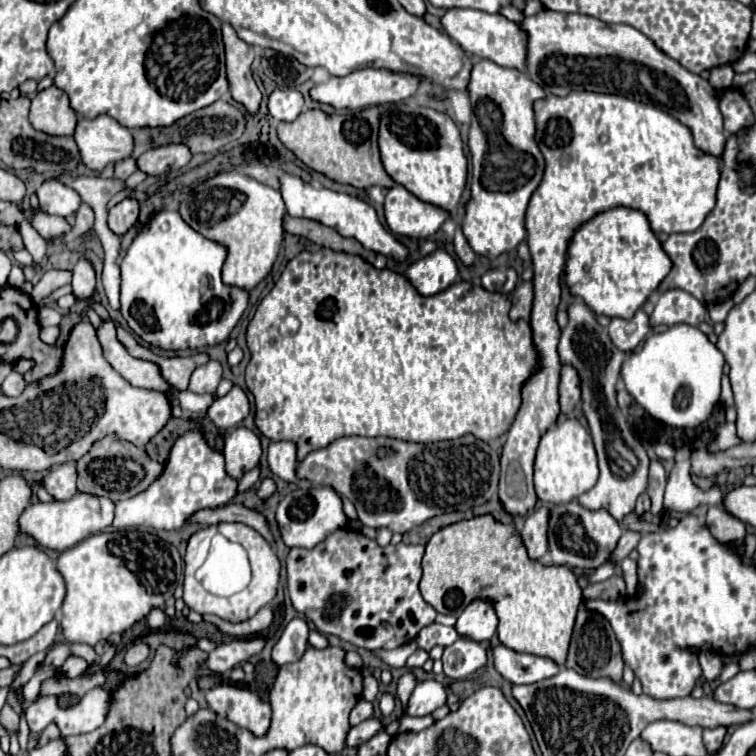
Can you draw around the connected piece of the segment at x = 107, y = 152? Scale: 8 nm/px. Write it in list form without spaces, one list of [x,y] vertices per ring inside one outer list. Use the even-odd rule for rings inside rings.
[[[104,114],[96,118],[80,118],[74,130],[74,140],[80,148],[82,164],[96,172],[102,172],[108,162],[128,158],[134,148],[130,130]]]

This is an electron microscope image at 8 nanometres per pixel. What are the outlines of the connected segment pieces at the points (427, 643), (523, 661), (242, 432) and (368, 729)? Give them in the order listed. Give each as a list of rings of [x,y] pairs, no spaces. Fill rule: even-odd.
[[[432,622],[430,626],[426,626],[418,636],[416,636],[416,644],[424,650],[430,650],[432,646],[450,646],[452,642],[456,642],[460,636],[452,626],[442,626]]]
[[[502,644],[494,646],[492,650],[494,650],[496,670],[512,684],[532,684],[560,672],[560,666],[556,666],[556,662],[552,662],[550,658],[520,654],[520,652],[508,650]]]
[[[238,426],[226,438],[222,454],[226,458],[226,474],[230,478],[240,480],[244,472],[248,472],[248,470],[258,466],[260,454],[262,454],[260,440],[252,430],[248,430],[244,426]]]
[[[368,718],[364,722],[360,722],[358,726],[350,728],[348,738],[346,738],[346,746],[358,748],[362,742],[370,740],[374,734],[378,734],[382,730],[382,722],[378,718]]]

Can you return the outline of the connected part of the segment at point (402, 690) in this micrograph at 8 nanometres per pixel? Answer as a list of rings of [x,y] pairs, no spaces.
[[[406,672],[406,674],[402,674],[402,676],[398,678],[398,688],[396,688],[396,692],[398,699],[402,703],[403,710],[406,709],[408,698],[410,698],[414,686],[416,686],[416,676],[414,676],[412,672]]]

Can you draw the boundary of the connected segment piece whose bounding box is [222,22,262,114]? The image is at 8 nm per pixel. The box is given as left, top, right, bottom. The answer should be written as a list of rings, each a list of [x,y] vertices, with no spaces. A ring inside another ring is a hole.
[[[222,24],[222,38],[226,48],[226,74],[230,82],[232,100],[242,104],[248,114],[256,114],[260,110],[262,94],[252,78],[252,60],[254,48],[238,38],[230,24]]]

